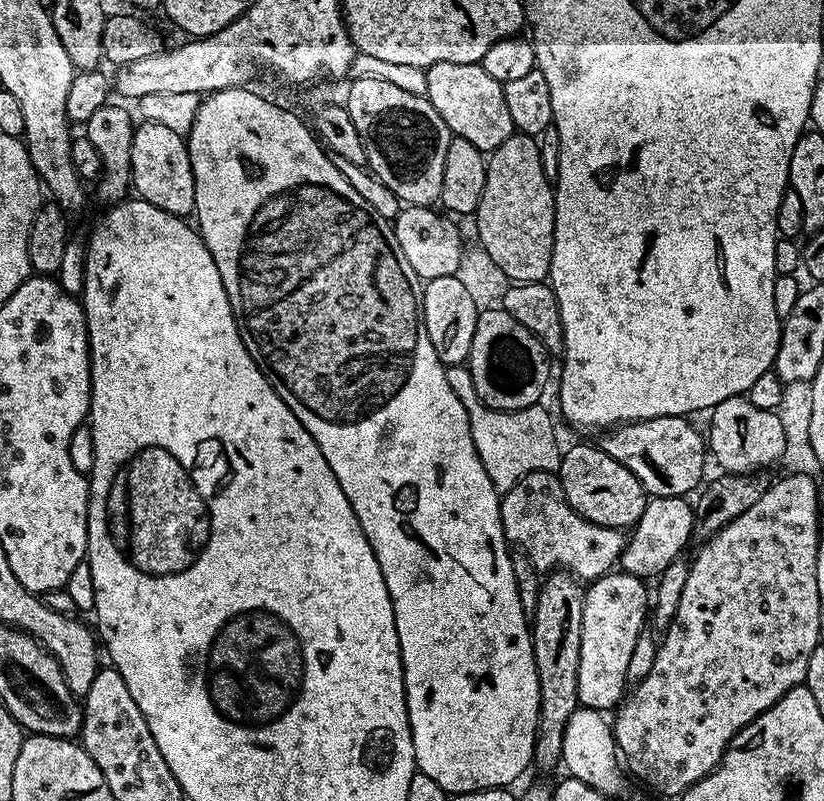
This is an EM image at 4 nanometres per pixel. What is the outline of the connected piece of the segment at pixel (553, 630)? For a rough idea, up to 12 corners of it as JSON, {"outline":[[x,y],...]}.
{"outline":[[543,577],[530,619],[540,683],[535,767],[564,754],[576,713],[586,588]]}

